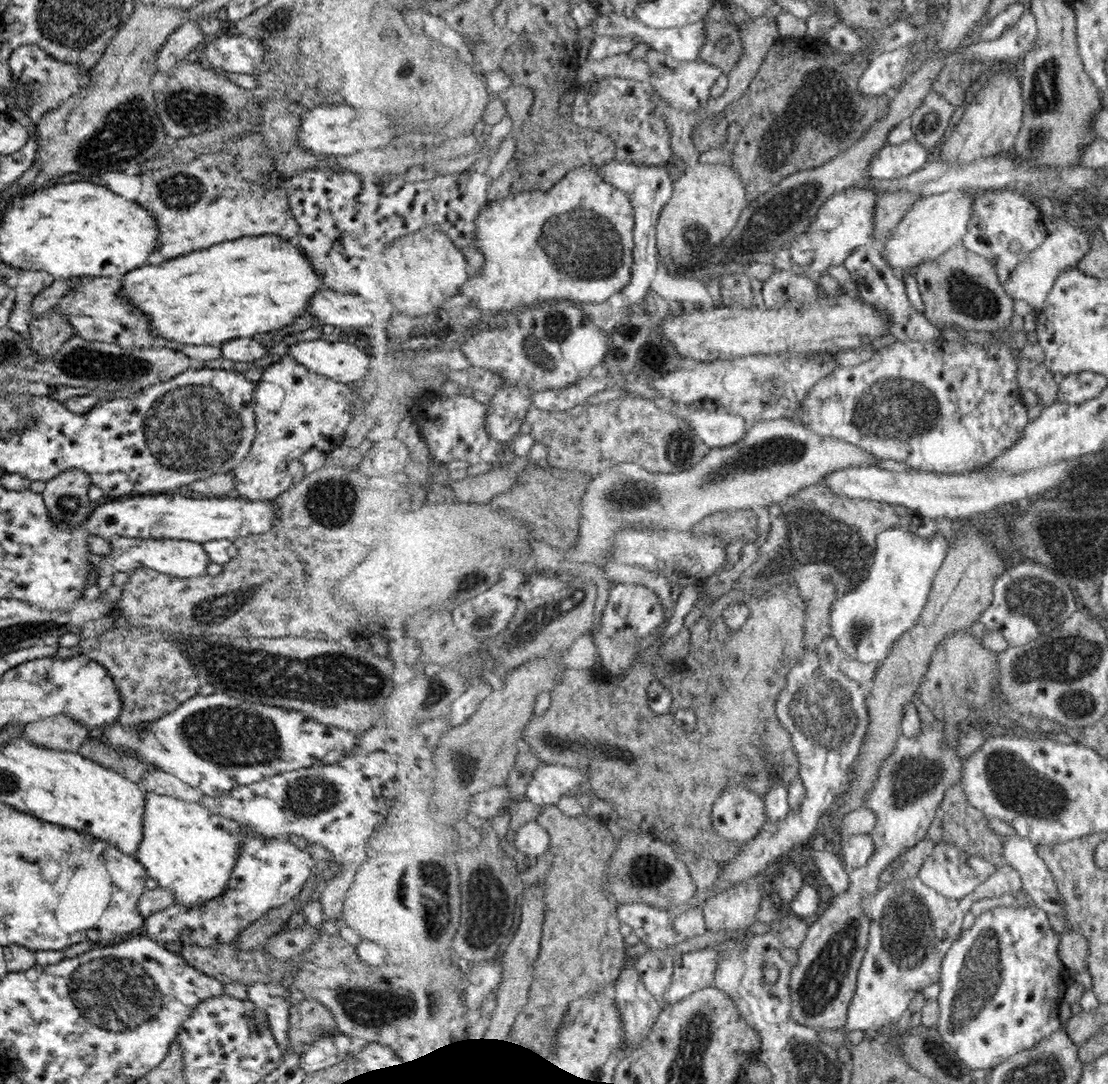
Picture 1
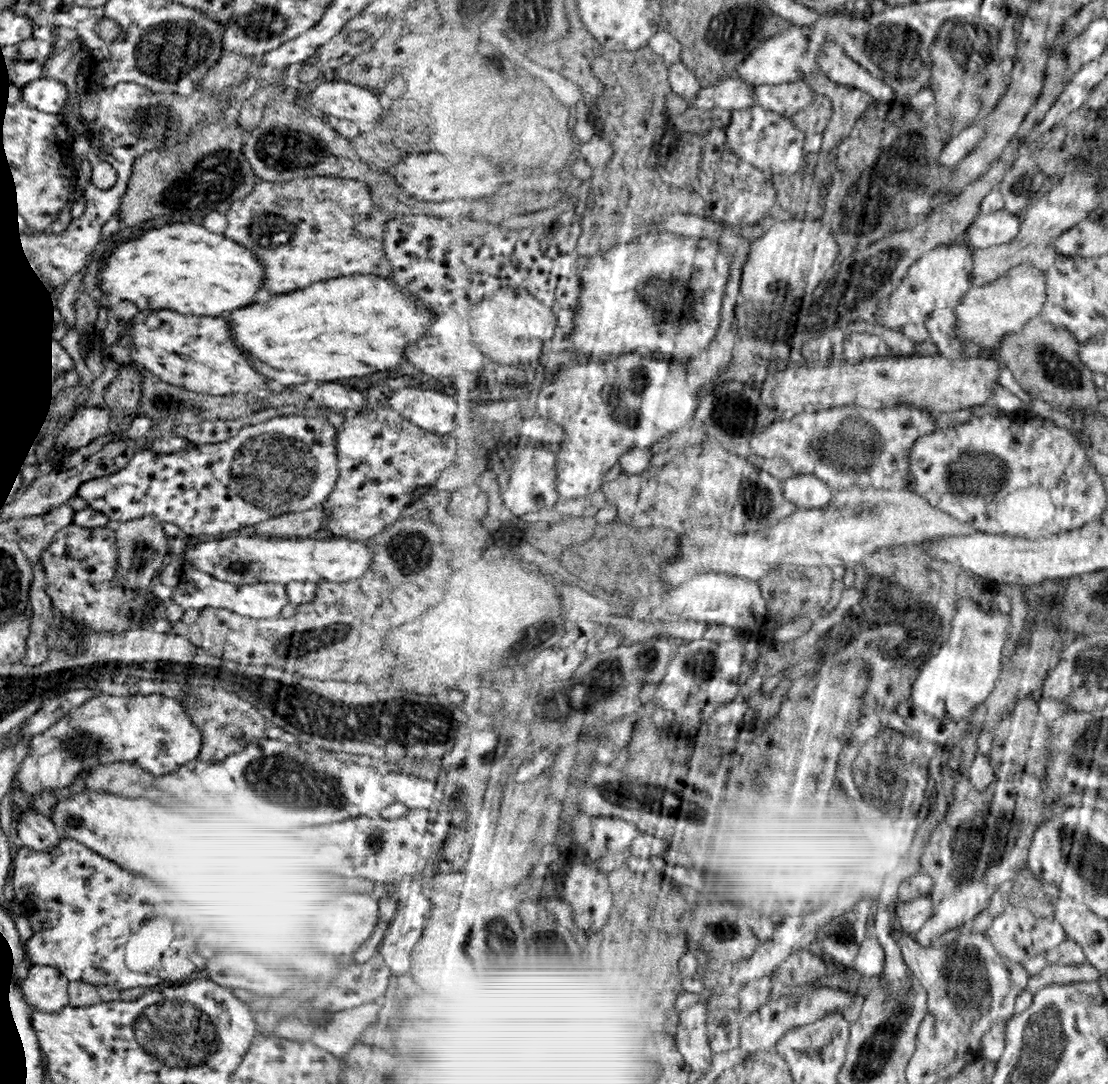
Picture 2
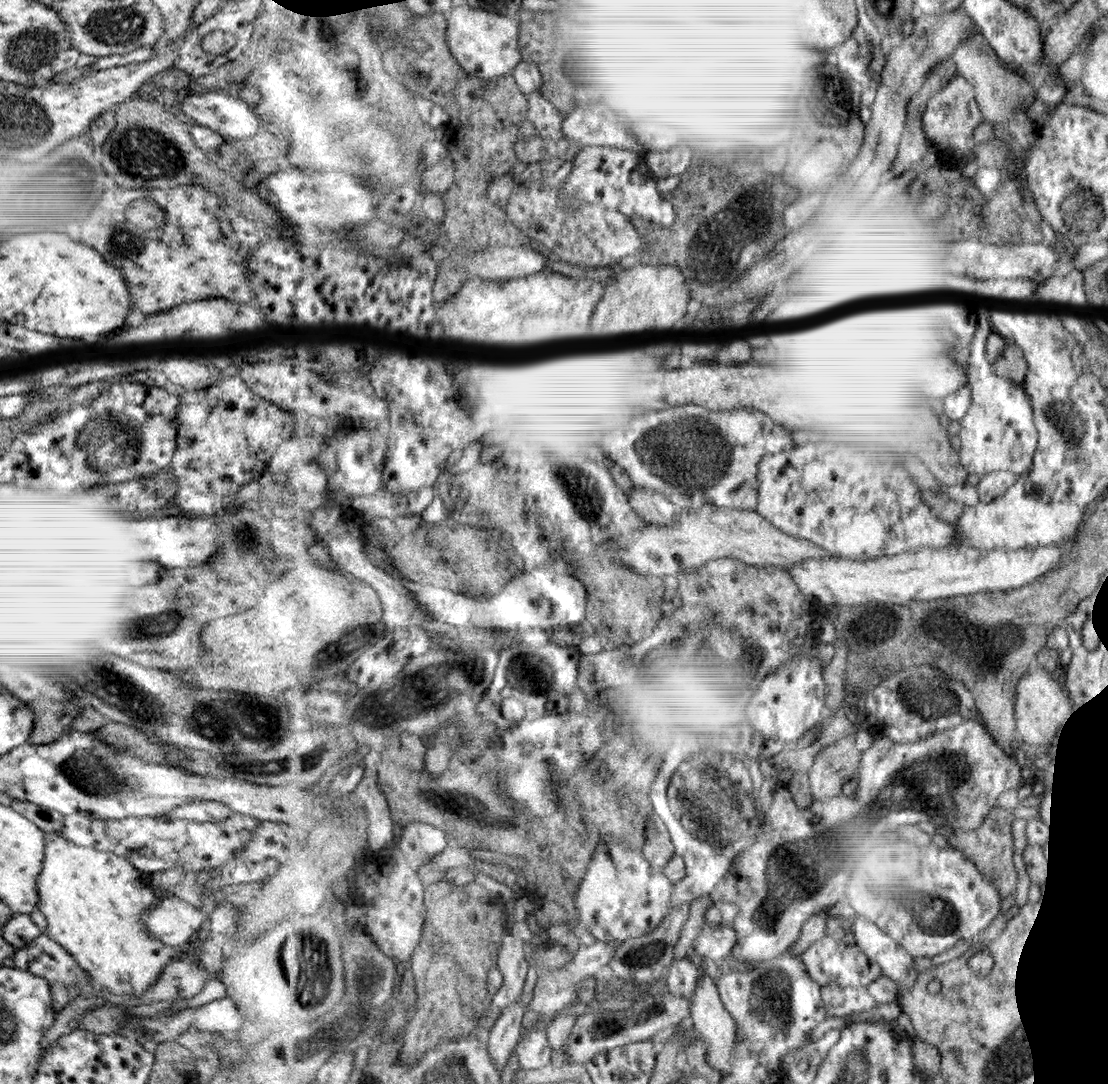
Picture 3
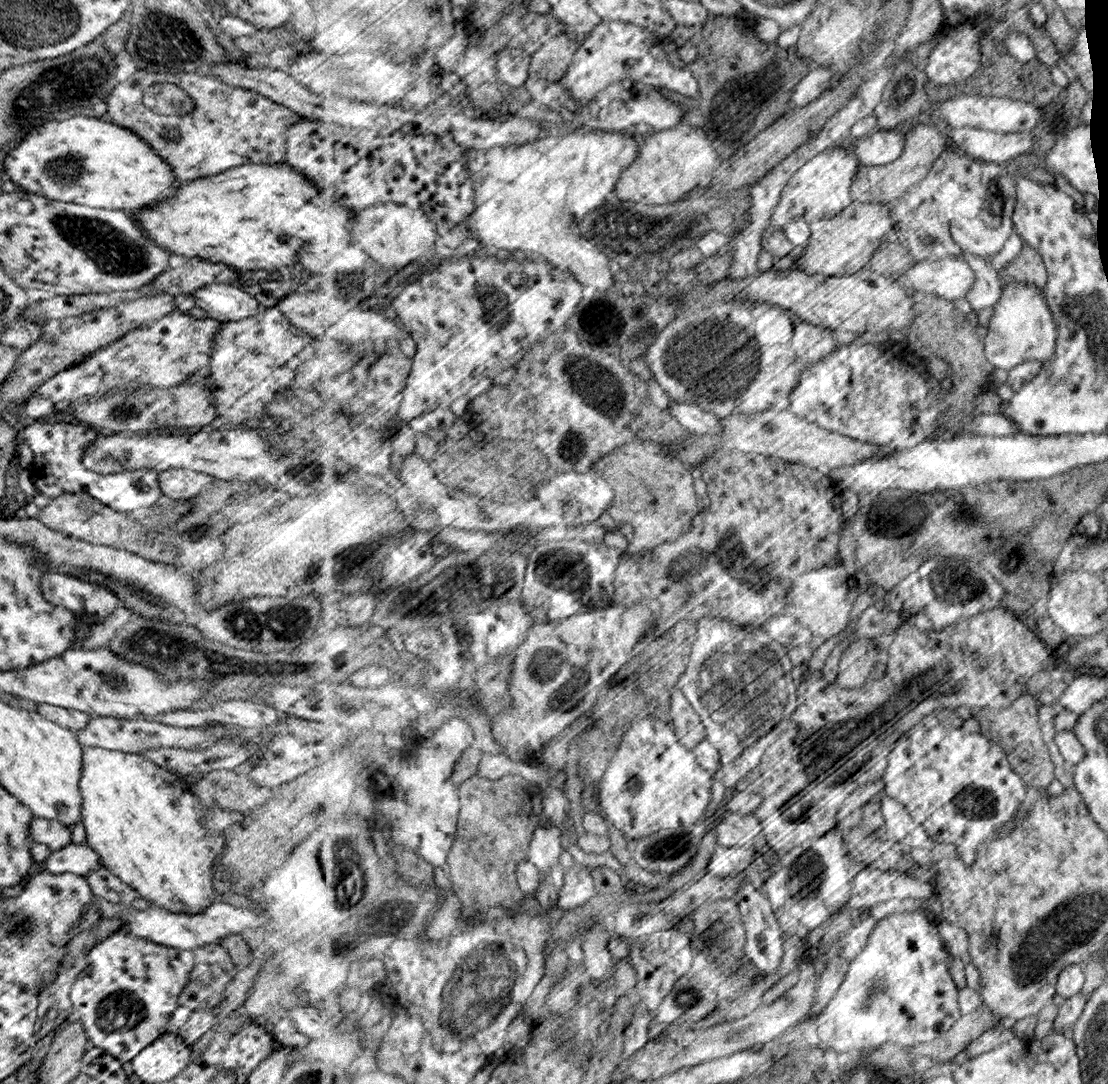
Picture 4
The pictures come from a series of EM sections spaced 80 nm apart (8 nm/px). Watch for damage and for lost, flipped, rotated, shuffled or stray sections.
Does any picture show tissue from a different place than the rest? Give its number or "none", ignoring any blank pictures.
none

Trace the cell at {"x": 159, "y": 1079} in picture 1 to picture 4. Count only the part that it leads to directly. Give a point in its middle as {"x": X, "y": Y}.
{"x": 60, "y": 1065}

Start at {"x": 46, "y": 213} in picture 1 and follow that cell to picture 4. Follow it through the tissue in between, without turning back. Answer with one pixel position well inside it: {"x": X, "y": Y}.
{"x": 84, "y": 161}

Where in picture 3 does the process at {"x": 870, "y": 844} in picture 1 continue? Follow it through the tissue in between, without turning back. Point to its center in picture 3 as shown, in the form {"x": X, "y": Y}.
{"x": 715, "y": 943}

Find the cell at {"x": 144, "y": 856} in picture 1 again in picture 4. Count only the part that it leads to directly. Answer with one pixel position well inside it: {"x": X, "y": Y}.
{"x": 142, "y": 822}

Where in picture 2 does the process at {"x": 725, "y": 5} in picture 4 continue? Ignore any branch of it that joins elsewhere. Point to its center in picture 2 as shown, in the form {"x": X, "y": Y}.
{"x": 843, "y": 69}

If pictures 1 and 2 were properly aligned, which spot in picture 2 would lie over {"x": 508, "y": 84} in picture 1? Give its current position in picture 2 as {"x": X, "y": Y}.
{"x": 599, "y": 137}

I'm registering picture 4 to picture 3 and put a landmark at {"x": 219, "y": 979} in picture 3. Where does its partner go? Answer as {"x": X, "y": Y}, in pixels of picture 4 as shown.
{"x": 255, "y": 877}

